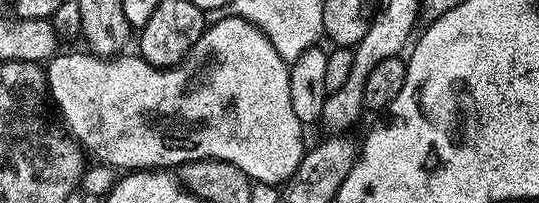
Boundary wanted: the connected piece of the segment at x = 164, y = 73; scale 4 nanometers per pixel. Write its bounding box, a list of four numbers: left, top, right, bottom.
[47,16,307,187]

